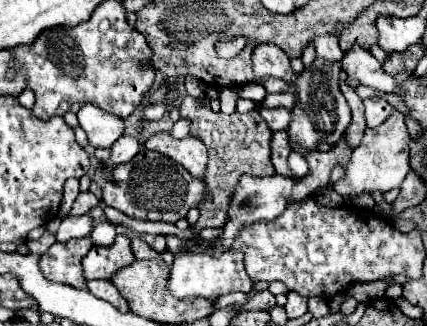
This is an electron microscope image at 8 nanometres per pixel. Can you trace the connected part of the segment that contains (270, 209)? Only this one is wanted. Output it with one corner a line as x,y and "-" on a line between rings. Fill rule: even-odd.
346,138
338,140
338,144
334,144
334,148
330,152
311,152
305,158
309,164
309,173
303,178
290,180
284,176
270,176
270,178
254,178
254,176
242,176
236,190
234,190
234,198
232,198
232,218
228,220
228,224
222,228
222,234
216,240
196,240
192,242
192,250
198,252
212,252
212,254
220,254
224,250
228,250
234,242
234,236
246,226
252,224
256,220
274,220
288,204
302,200
306,196
310,196
312,192
316,192
320,186
326,186
330,180
330,170
340,164
342,168
346,168
346,164
350,162
350,152
352,146
346,142

